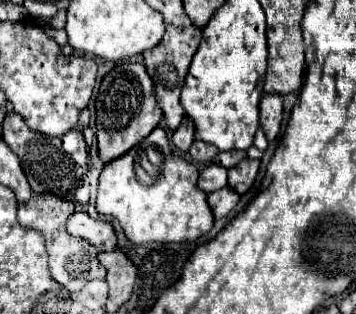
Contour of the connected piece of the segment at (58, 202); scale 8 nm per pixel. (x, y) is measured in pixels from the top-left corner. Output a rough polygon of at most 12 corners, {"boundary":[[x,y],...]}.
{"boundary":[[55,194],[17,206],[43,232],[49,272],[71,294],[105,278],[91,242],[65,228],[73,206]]}

